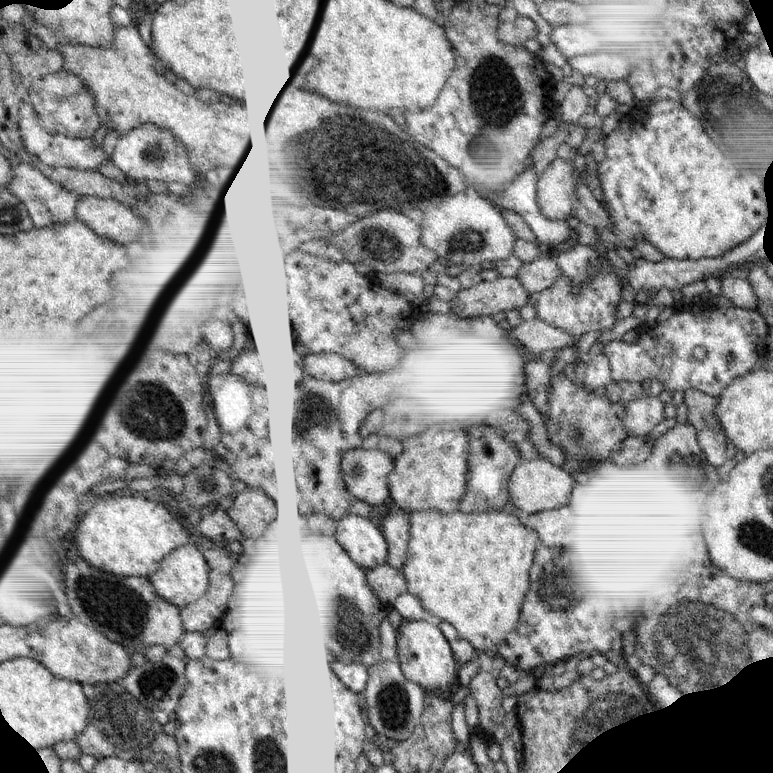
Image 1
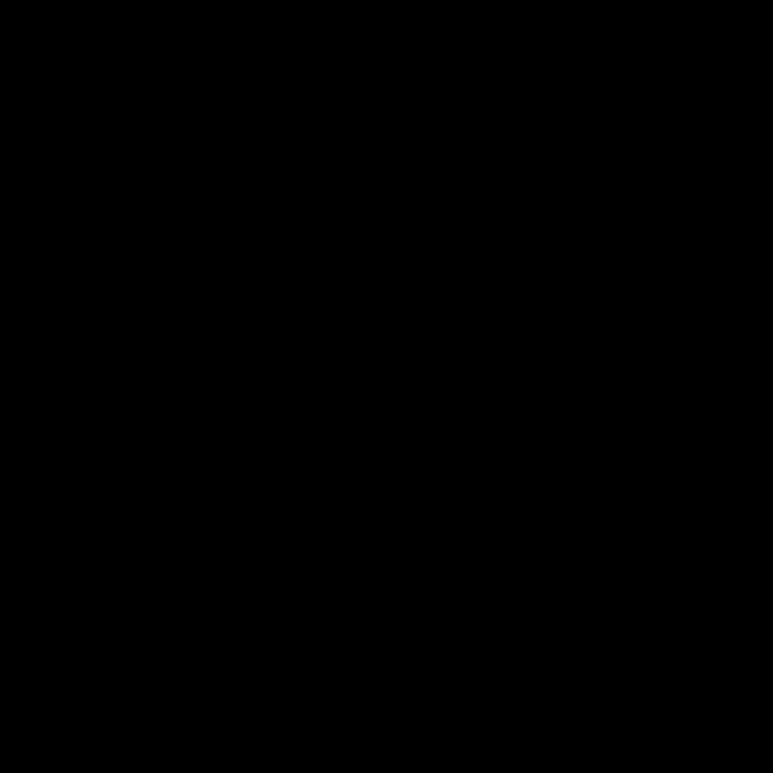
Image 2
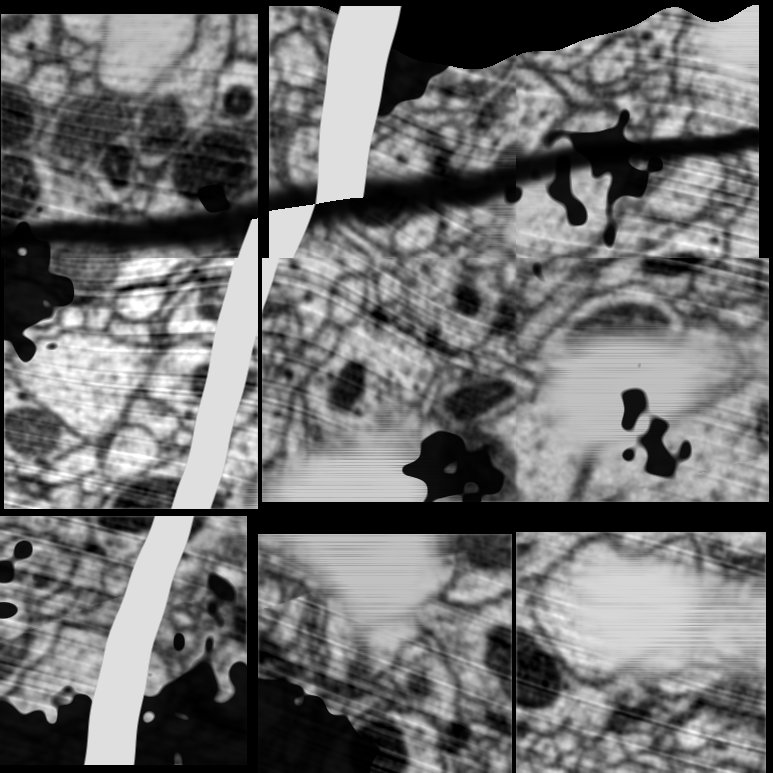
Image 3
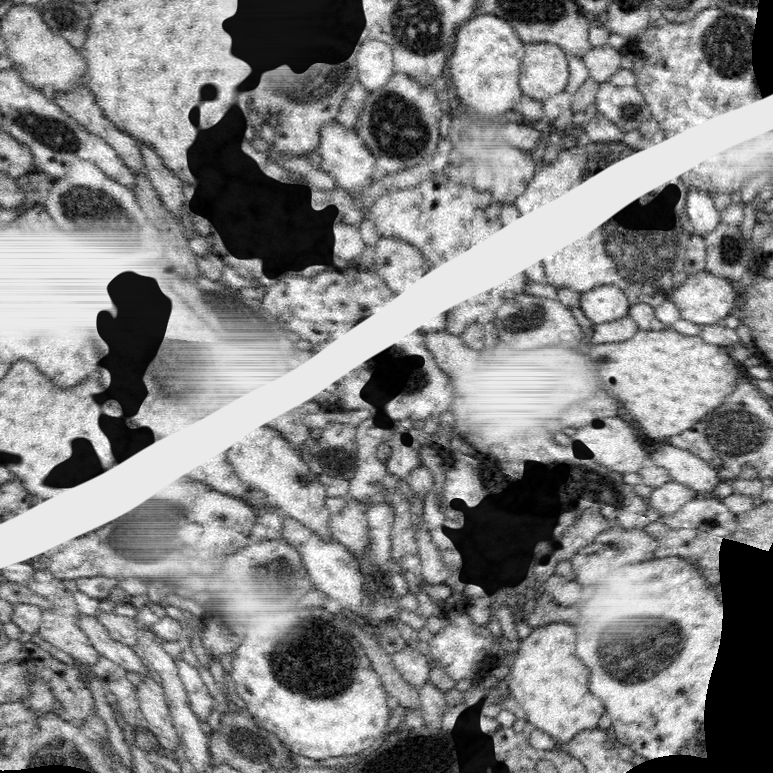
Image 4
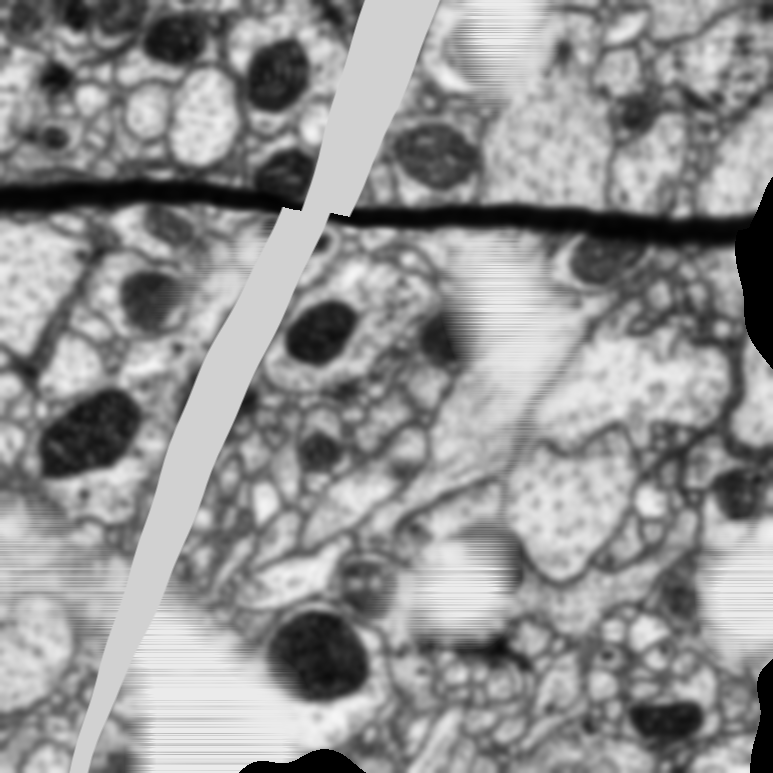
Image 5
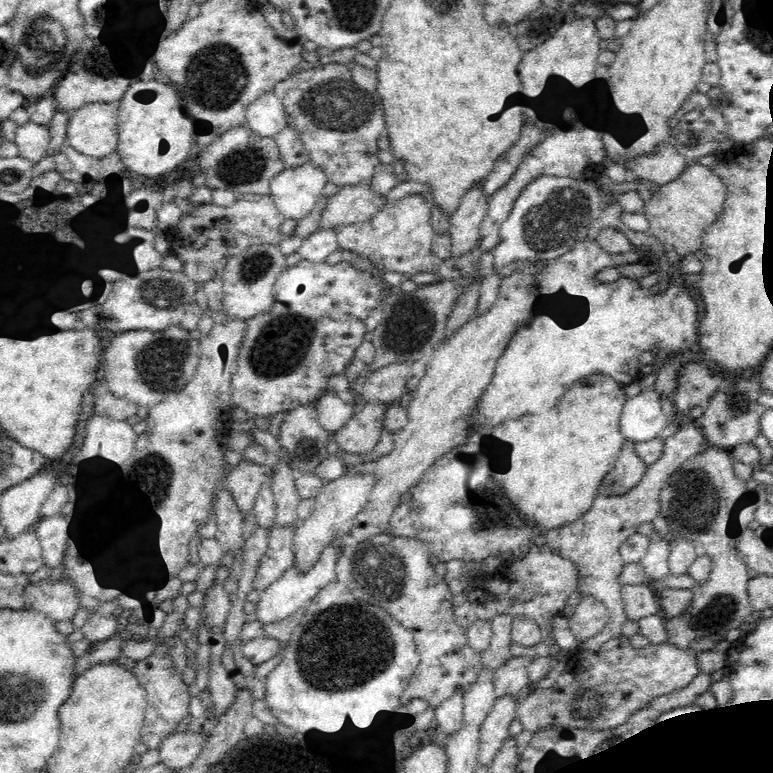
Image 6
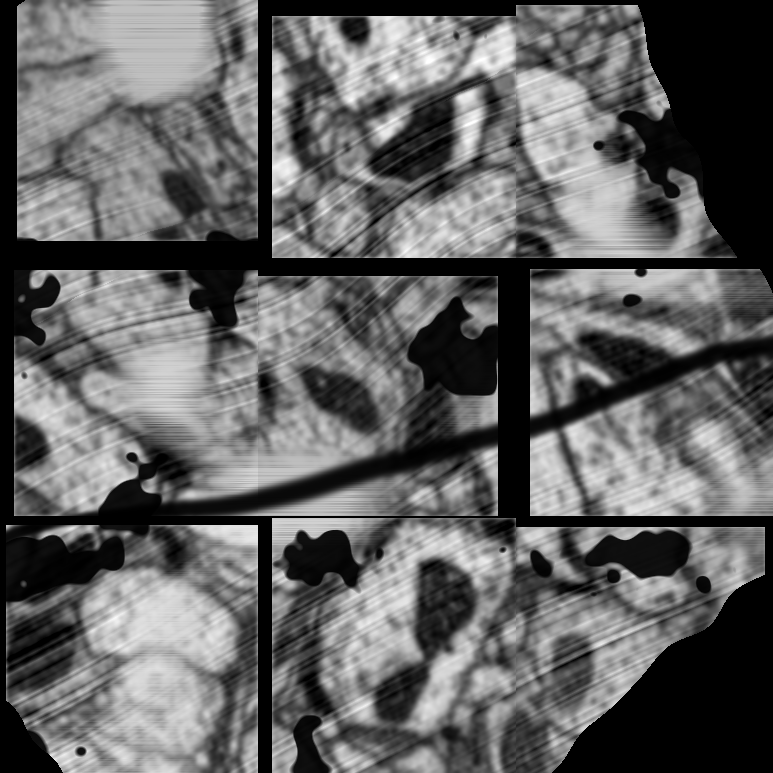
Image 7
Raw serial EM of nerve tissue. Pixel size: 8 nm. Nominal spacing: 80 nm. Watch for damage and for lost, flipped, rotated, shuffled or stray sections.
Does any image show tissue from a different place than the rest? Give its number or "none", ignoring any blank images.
7

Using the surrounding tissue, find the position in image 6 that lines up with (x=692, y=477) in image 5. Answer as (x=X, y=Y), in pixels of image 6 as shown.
(x=687, y=393)

